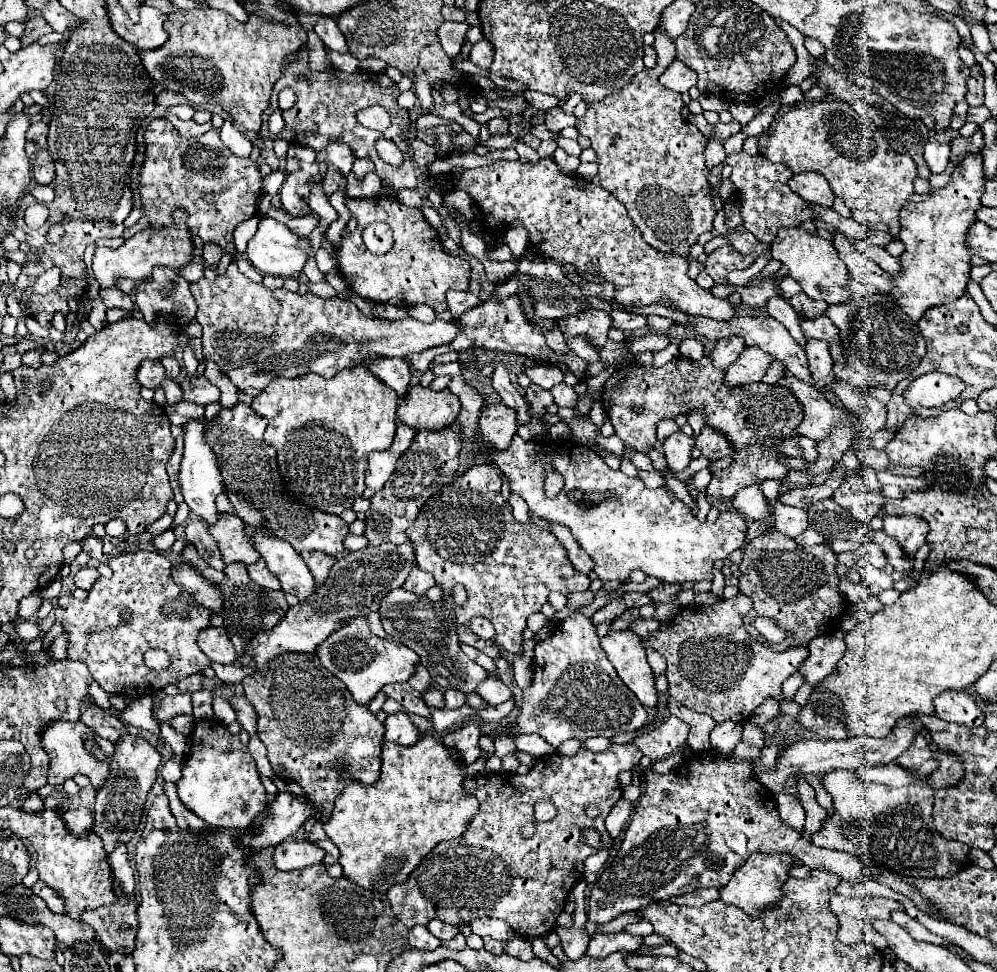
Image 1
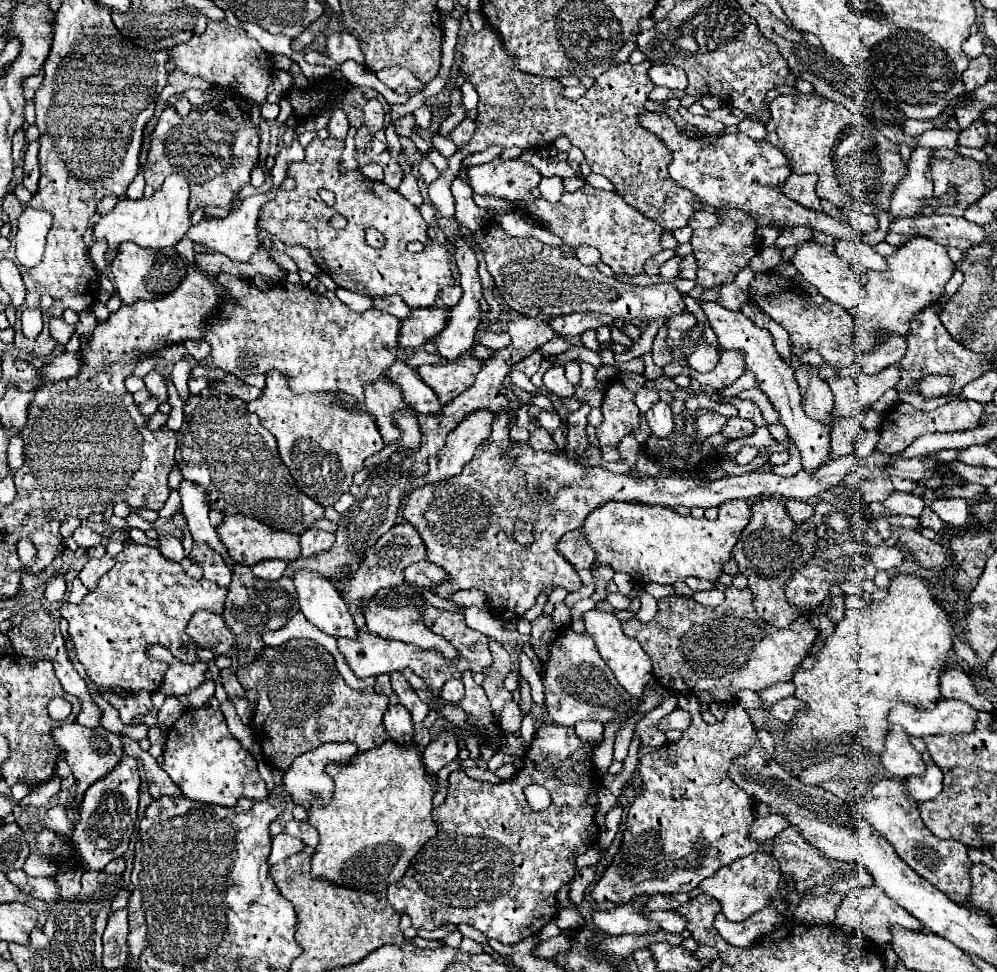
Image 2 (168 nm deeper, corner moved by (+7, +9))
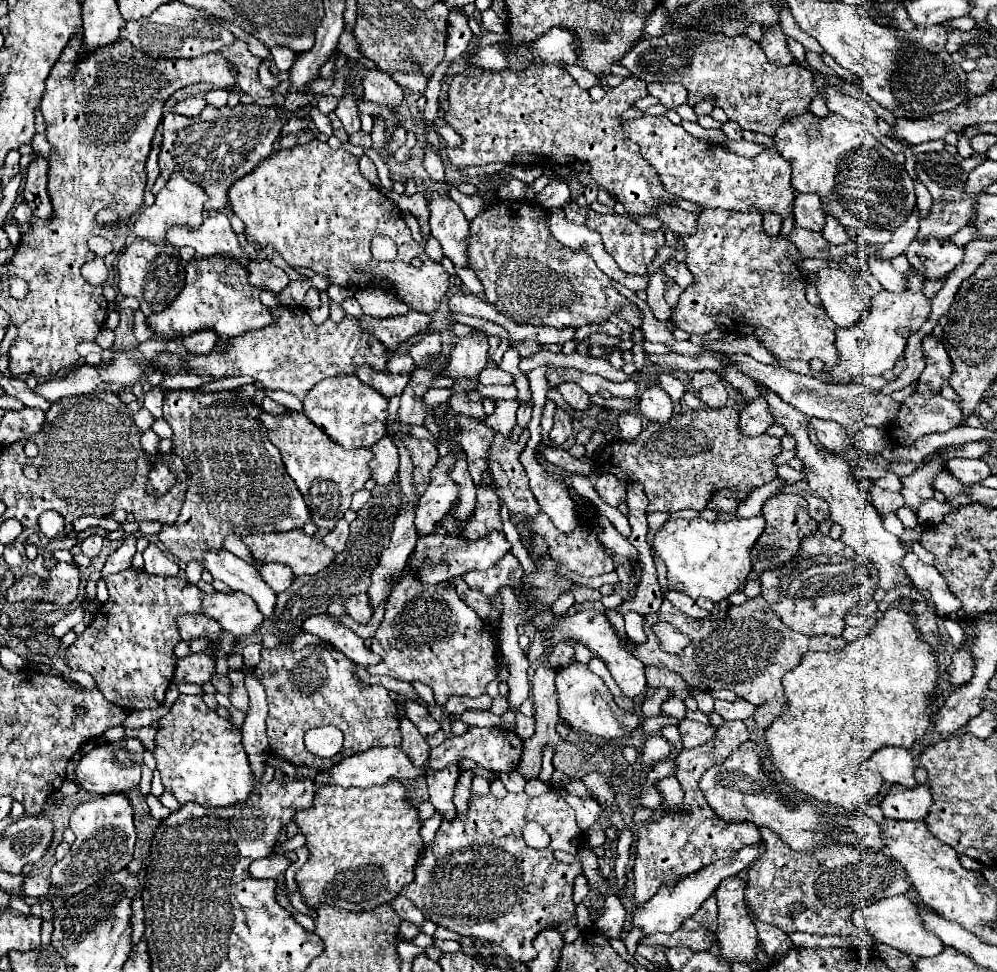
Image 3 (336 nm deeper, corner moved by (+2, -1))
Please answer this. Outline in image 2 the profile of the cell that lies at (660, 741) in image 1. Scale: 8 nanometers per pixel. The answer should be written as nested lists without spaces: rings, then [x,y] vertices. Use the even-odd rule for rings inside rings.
[[[680,707],[674,709],[672,713],[668,713],[666,717],[662,717],[662,721],[658,721],[658,729],[662,733],[666,731],[672,731],[672,729],[678,729],[678,731],[686,731],[690,725],[690,715],[686,711],[682,711]]]

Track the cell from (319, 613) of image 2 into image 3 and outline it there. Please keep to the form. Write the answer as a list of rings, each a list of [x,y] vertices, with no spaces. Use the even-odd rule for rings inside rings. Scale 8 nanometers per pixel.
[[[323,613],[323,615],[313,615],[303,623],[303,629],[307,633],[317,635],[319,639],[325,639],[327,643],[331,643],[335,649],[339,649],[347,659],[351,659],[353,663],[361,665],[361,667],[369,667],[369,665],[377,665],[379,663],[379,655],[371,653],[363,639],[357,637],[351,629],[343,627],[341,623],[335,621],[337,617]]]

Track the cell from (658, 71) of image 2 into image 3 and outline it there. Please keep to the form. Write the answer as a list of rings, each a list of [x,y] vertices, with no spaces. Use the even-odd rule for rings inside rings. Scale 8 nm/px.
[[[649,83],[647,91],[667,109],[675,109],[687,101],[687,89],[681,83]]]

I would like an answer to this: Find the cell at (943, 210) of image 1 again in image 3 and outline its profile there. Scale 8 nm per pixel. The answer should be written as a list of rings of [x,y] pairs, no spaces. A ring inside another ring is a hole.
[[[917,271],[909,273],[909,285],[903,293],[881,291],[873,297],[871,311],[863,317],[861,323],[849,329],[835,331],[835,347],[839,351],[839,363],[829,369],[831,383],[853,383],[853,377],[873,377],[883,375],[885,371],[893,369],[895,361],[905,351],[905,341],[913,335],[925,321],[931,311],[931,301],[923,293],[925,277]]]

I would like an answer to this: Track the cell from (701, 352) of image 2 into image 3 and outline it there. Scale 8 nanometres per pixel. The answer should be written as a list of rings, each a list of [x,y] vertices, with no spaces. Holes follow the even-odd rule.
[[[697,371],[691,377],[691,387],[693,389],[701,389],[701,387],[711,385],[711,383],[717,383],[717,381],[721,381],[721,375],[719,373],[715,373],[715,371]]]

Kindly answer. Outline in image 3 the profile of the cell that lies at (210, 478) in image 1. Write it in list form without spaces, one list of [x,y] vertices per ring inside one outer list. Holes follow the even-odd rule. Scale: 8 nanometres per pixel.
[[[219,551],[219,553],[205,553],[205,569],[215,579],[227,583],[233,591],[249,595],[257,603],[265,619],[273,619],[277,593],[271,591],[267,583],[263,583],[259,571],[253,565],[241,561],[229,551]]]

